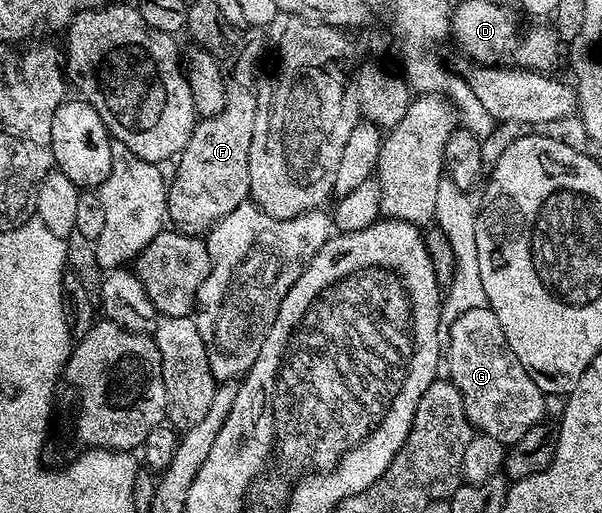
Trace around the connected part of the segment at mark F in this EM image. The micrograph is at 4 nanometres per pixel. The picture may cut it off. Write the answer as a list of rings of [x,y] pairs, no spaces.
[[[250,31],[232,57],[233,65],[225,72],[225,105],[219,114],[204,117],[193,127],[187,146],[176,161],[177,173],[167,188],[167,220],[174,229],[185,234],[205,234],[214,224],[218,224],[231,210],[250,199],[249,195],[249,155],[251,154],[251,134],[255,130],[257,113],[257,89],[255,81],[259,76],[259,65],[267,52],[267,36],[264,31]]]

